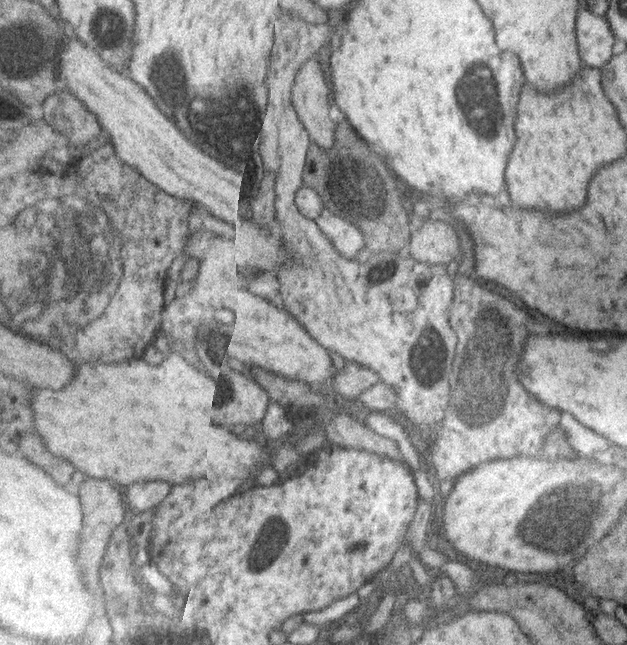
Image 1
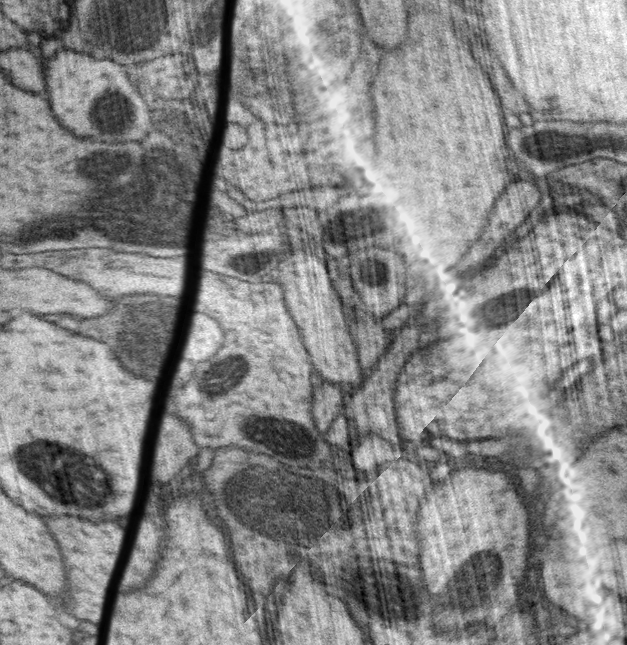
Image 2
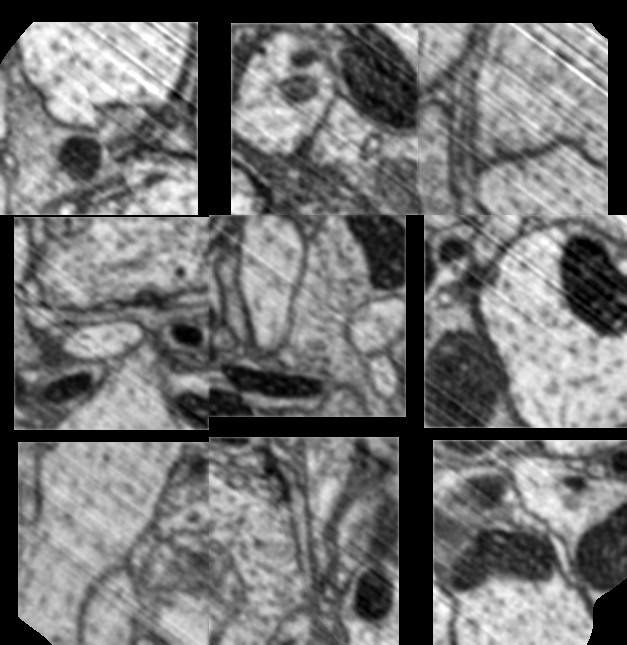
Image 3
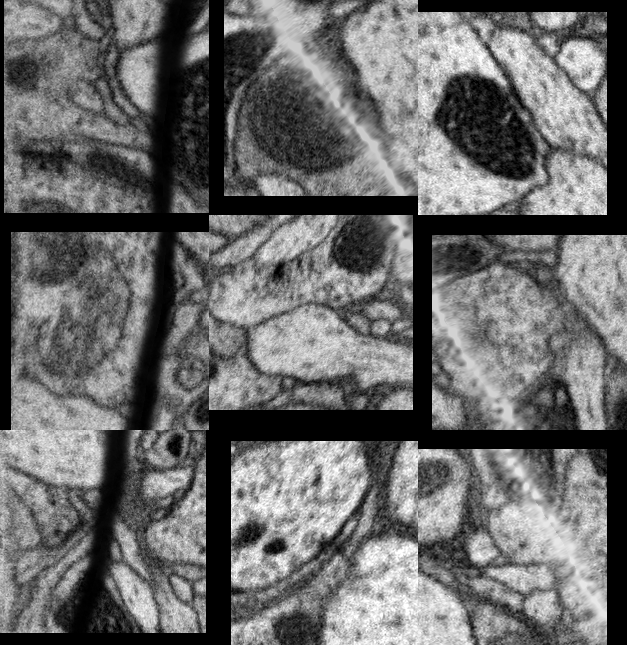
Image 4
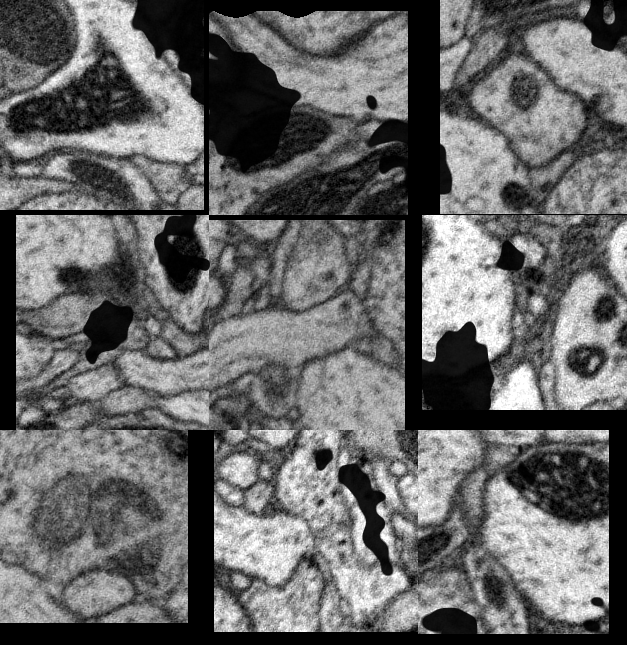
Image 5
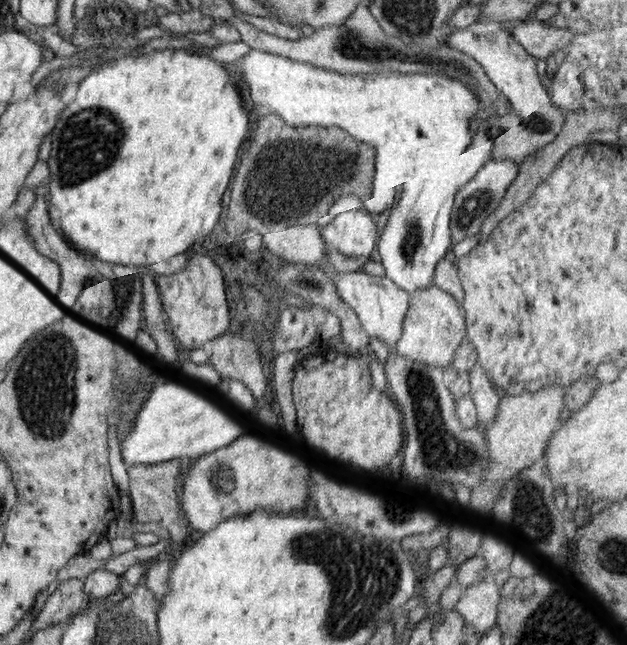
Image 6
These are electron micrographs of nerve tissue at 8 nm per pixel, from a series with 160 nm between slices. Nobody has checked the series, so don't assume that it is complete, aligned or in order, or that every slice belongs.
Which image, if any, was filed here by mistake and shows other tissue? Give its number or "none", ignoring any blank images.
none

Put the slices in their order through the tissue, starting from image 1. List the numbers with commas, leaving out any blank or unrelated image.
1, 2, 3, 4, 5, 6

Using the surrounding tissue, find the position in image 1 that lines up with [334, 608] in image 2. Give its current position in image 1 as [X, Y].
[577, 399]

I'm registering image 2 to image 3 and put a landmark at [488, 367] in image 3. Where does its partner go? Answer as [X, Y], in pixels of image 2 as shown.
[145, 358]

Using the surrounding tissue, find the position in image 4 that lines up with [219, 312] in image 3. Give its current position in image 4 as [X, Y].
[215, 364]

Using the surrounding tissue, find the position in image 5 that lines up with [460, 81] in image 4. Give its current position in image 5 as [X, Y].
[438, 243]

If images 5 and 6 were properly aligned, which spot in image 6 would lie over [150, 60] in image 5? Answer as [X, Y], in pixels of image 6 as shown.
[399, 81]

